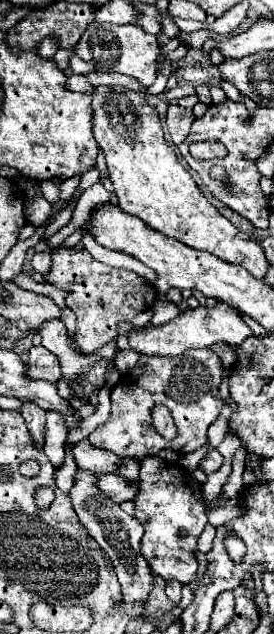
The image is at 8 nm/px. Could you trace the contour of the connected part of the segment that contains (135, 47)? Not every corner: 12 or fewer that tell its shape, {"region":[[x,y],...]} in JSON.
{"region":[[91,24],[75,54],[97,72],[155,82],[157,36]]}

